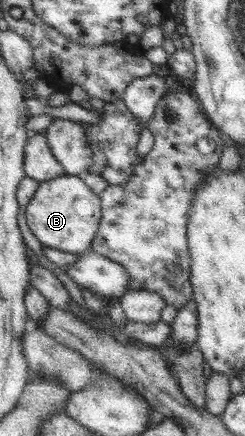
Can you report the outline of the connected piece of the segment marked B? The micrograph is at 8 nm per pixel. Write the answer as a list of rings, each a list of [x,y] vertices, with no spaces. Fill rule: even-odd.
[[[68,174],[44,181],[25,212],[27,226],[43,246],[78,256],[91,250],[103,217],[99,194],[88,188],[82,176]]]

